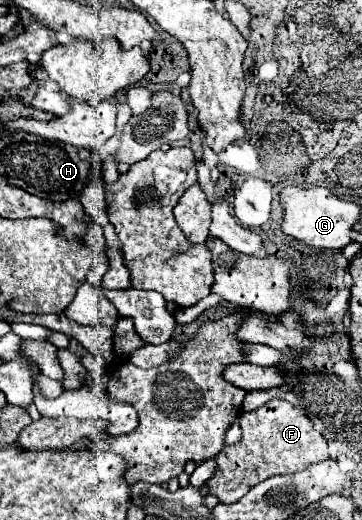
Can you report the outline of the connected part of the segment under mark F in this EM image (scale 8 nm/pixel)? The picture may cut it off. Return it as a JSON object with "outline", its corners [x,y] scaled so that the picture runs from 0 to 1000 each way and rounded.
{"outline":[[[746,769],[729,781],[685,792],[663,792],[657,815],[669,827],[669,846],[635,858],[619,858],[597,873],[597,908],[569,927],[575,946],[597,954],[613,969],[657,965],[702,931],[762,915],[762,912],[812,912],[845,904],[862,892],[912,885],[912,858],[890,831],[867,823],[867,812],[845,792],[790,769]]]}

